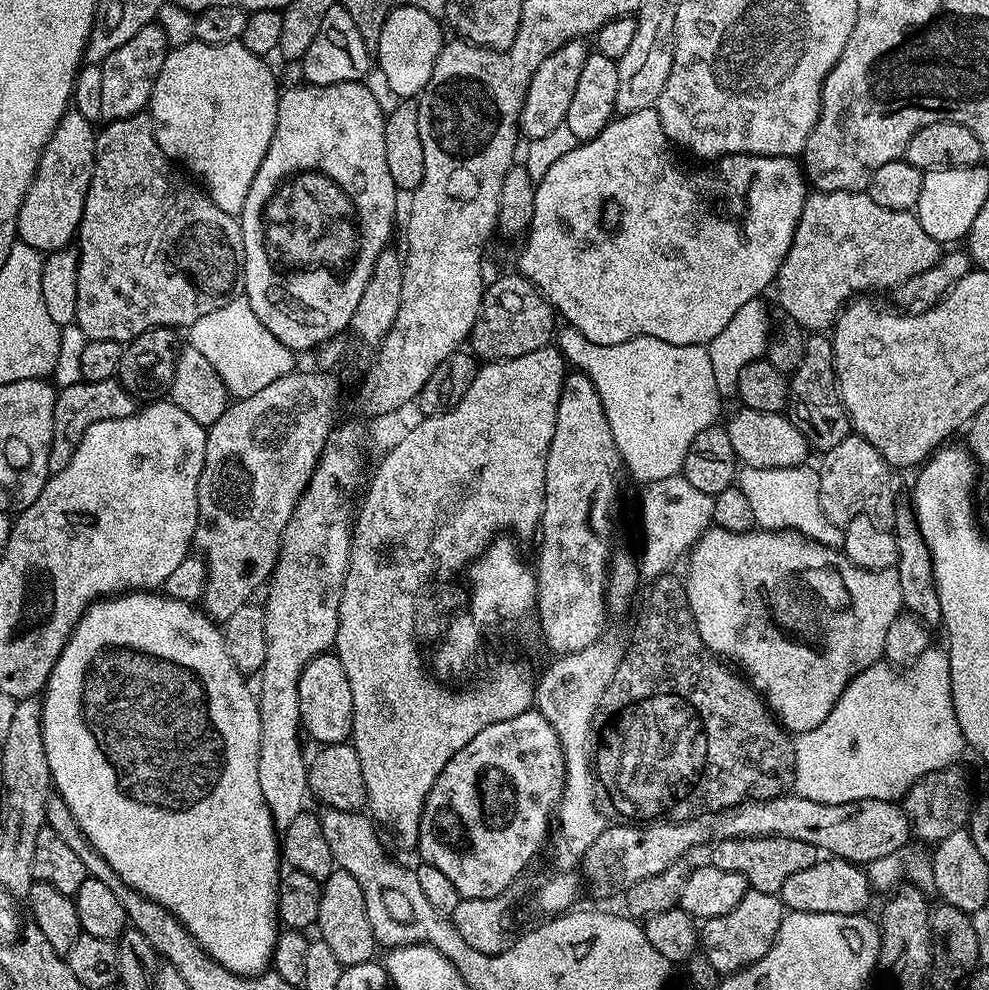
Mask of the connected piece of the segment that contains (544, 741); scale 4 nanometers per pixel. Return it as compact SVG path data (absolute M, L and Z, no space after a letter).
M529 710L518 714L518 718L506 718L506 722L494 722L490 726L486 726L486 730L482 730L482 734L474 734L474 738L470 738L470 742L466 742L466 746L462 746L462 750L454 753L450 762L446 762L442 774L438 774L420 815L419 859L430 866L438 866L438 870L442 870L442 874L446 874L446 878L450 878L450 882L454 882L454 890L458 890L460 897L466 899L493 898L509 886L510 882L526 872L527 864L535 858L536 851L539 850L548 834L548 819L551 816L553 819L554 809L559 805L560 796L563 793L564 751L562 742L558 742L558 734L554 730L554 726L550 726L550 722L546 722L544 715L541 712Z

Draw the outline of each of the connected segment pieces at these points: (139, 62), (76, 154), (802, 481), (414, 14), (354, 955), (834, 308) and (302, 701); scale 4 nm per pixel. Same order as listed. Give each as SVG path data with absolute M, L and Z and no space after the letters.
M159 23L147 24L130 42L118 46L114 54L107 56L100 64L102 70L102 114L100 120L121 120L145 111L149 107L154 90L154 82L158 78L158 70L162 70L162 62L168 56L170 45L166 34Z
M74 110L65 112L42 150L36 176L20 207L16 223L19 243L47 254L61 252L77 239L94 170L97 135L93 121L82 118L82 114Z
M803 464L798 467L750 467L745 465L737 473L736 486L748 498L755 525L765 531L793 531L800 532L810 540L818 541L828 548L841 549L845 542L844 529L836 525L822 512L821 508L821 482L819 471Z
M404 4L395 5L383 23L376 45L378 64L389 90L399 99L417 97L430 80L434 62L437 61L444 45L439 24L437 17L418 7Z
M337 870L322 882L320 889L320 905L315 927L320 928L319 939L330 946L331 952L338 958L344 968L355 964L365 964L377 954L376 935L370 926L370 918L366 918L366 898L362 894L362 886L358 886L358 878L354 874Z
M813 191L804 201L802 218L796 220L790 250L776 272L774 293L784 307L781 308L783 315L794 318L794 322L798 322L801 328L816 334L835 325L840 311L853 299L854 294L872 294L875 288L891 290L906 282L906 278L914 278L914 274L930 270L930 266L934 266L941 255L941 245L930 238L926 230L922 230L922 222L918 222L915 211L886 210L886 206L878 206L878 202L874 202L867 191Z
M334 654L316 656L298 678L298 706L303 731L317 740L317 745L343 744L352 734L354 694L350 694L350 682L346 670Z

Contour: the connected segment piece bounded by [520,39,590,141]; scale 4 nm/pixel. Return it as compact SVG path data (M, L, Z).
M583 39L567 40L561 48L554 50L554 54L550 54L550 58L546 58L546 62L542 62L542 66L538 66L528 87L526 102L520 115L521 133L529 141L546 138L546 134L551 134L553 130L558 130L558 126L565 124L564 119L570 110L574 89L577 88L578 78L582 74L582 66L586 66L586 58L590 54L589 45L587 48L584 44L587 43Z

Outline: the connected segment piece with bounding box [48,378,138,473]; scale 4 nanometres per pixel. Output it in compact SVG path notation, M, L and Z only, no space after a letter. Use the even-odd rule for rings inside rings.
M103 380L102 382L75 382L68 384L57 391L54 402L54 430L52 431L52 445L50 446L50 458L48 459L49 473L66 470L66 462L74 454L82 434L94 426L94 422L106 422L114 418L126 418L138 411L137 397L131 396L121 386L119 380Z

